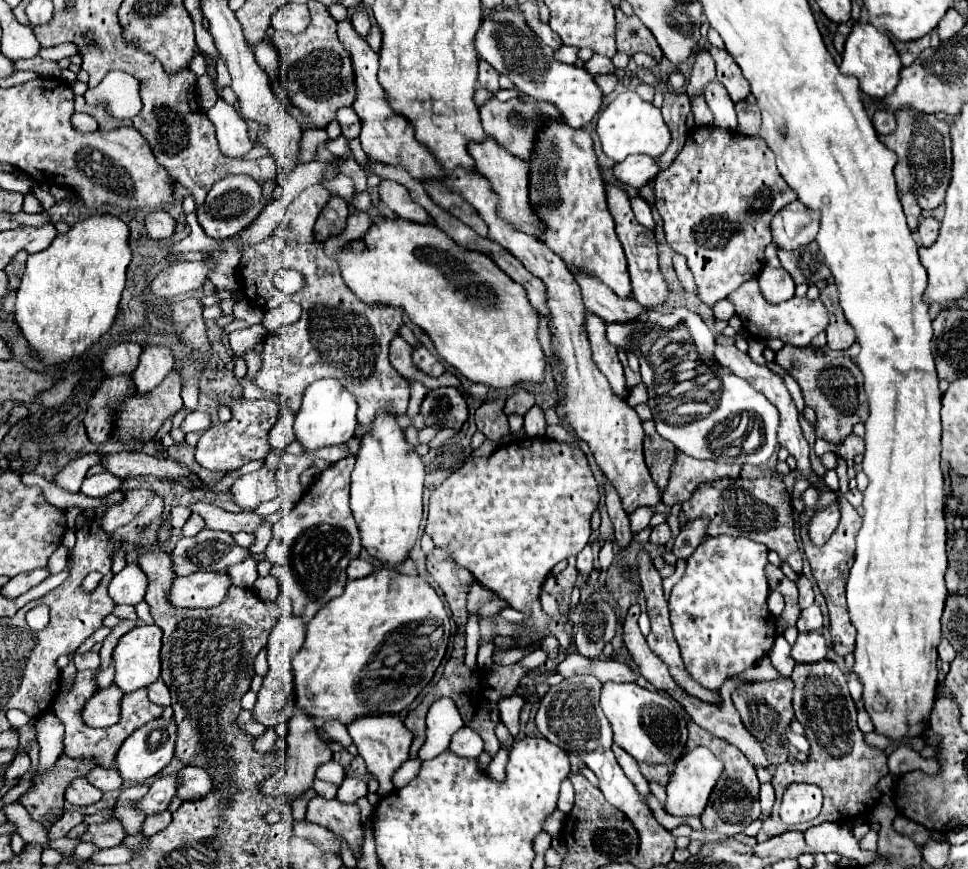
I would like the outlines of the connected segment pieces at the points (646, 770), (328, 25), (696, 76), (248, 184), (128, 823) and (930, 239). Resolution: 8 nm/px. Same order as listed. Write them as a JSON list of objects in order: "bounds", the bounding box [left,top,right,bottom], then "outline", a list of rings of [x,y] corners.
[{"bounds":[638,762,670,786],"outline":[[[638,762],[638,766],[640,766],[642,774],[644,774],[648,780],[654,778],[654,780],[658,780],[662,786],[666,786],[666,782],[668,782],[668,778],[670,778],[670,772],[668,772],[666,766],[646,766],[644,762]]]},{"bounds":[272,2,356,128],"outline":[[[308,2],[308,10],[312,22],[306,32],[298,36],[276,32],[272,36],[272,44],[282,56],[278,80],[288,92],[288,100],[292,100],[292,106],[302,110],[304,122],[310,128],[326,128],[336,118],[336,110],[342,106],[352,106],[356,98],[354,70],[350,54],[336,36],[338,22],[330,16],[328,8],[320,2]]]},{"bounds":[686,48,716,96],"outline":[[[706,48],[696,52],[696,62],[692,66],[692,76],[690,76],[690,84],[686,88],[686,92],[692,96],[694,92],[702,92],[704,86],[716,78],[716,70],[714,70],[714,60],[708,54]]]},{"bounds":[196,176,262,240],"outline":[[[226,176],[222,180],[218,180],[212,190],[206,196],[206,202],[196,210],[198,216],[198,224],[204,228],[204,232],[210,238],[216,240],[226,240],[230,236],[234,236],[236,232],[240,232],[242,228],[246,228],[262,210],[262,188],[260,184],[250,178],[250,176]]]},{"bounds":[116,782,148,836],"outline":[[[142,782],[142,784],[136,784],[136,786],[130,786],[126,790],[122,790],[120,798],[118,798],[118,806],[116,806],[116,812],[120,816],[120,822],[122,826],[126,828],[128,836],[134,836],[134,834],[140,834],[140,828],[142,828],[142,822],[144,818],[140,814],[136,814],[136,810],[132,808],[132,800],[138,800],[142,798],[146,792],[148,792],[148,782]]]},{"bounds":[916,218,940,246],"outline":[[[922,218],[920,226],[918,226],[916,238],[920,240],[922,246],[932,246],[936,242],[936,238],[938,238],[938,228],[940,228],[938,220],[934,220],[934,218]]]}]

